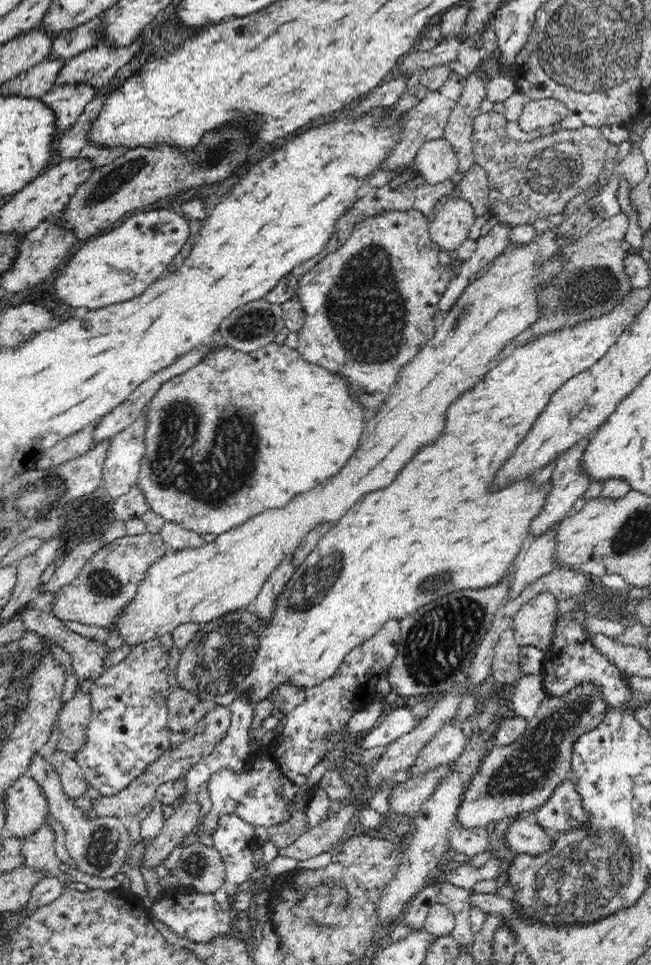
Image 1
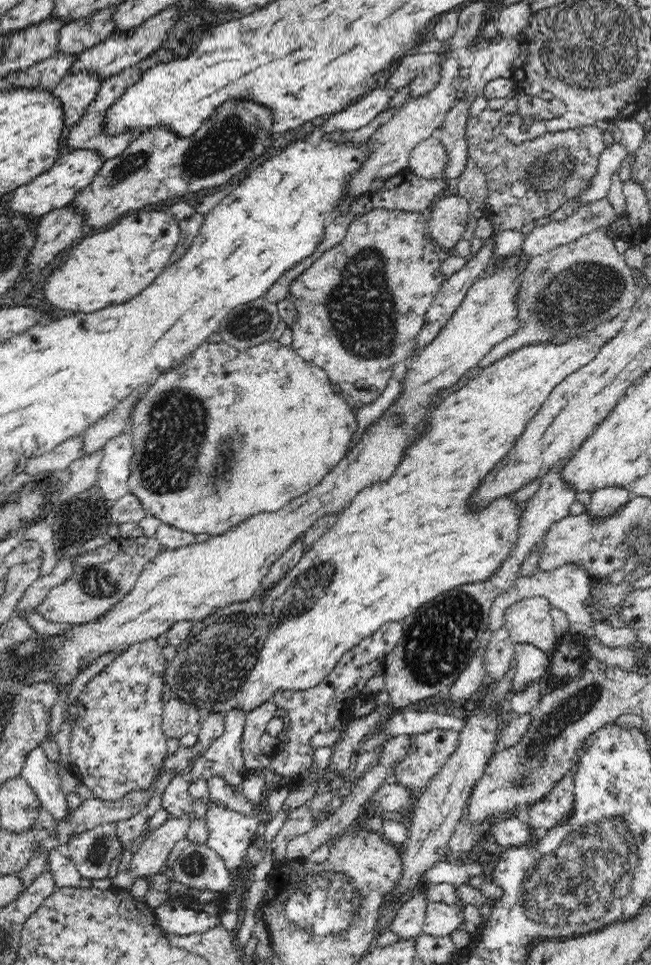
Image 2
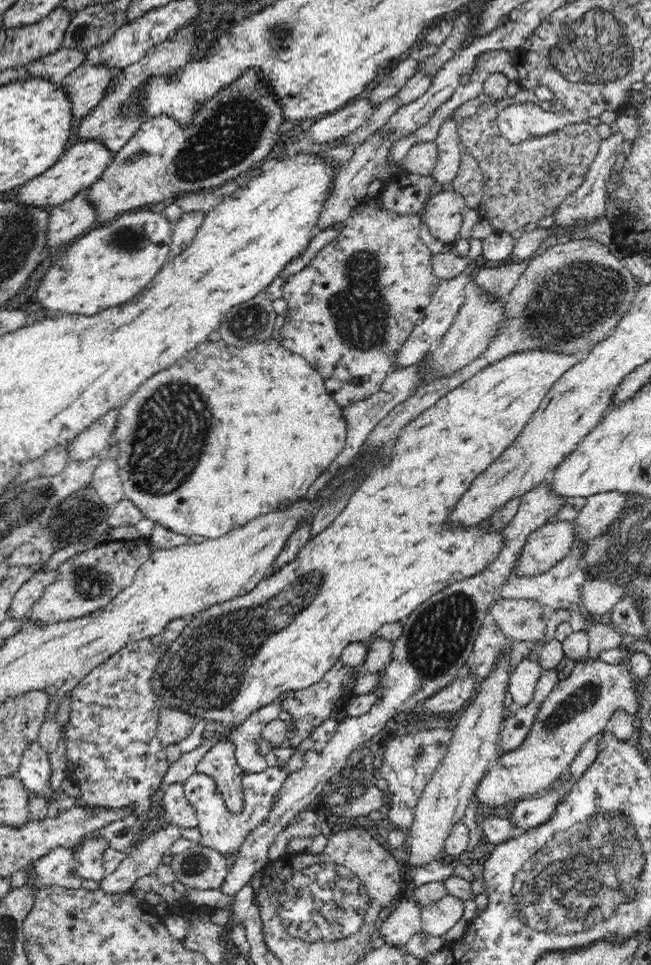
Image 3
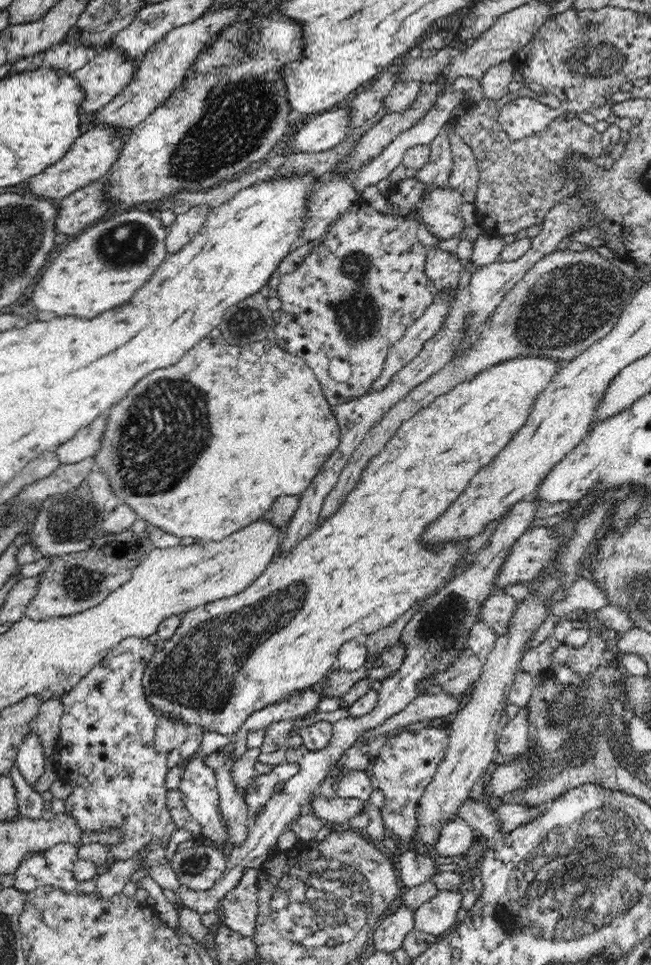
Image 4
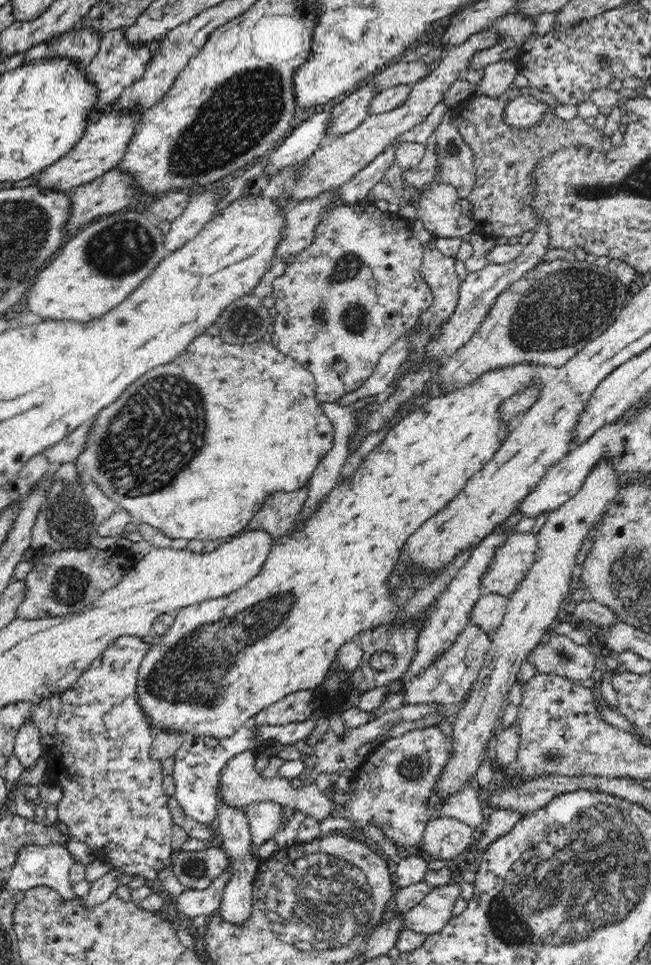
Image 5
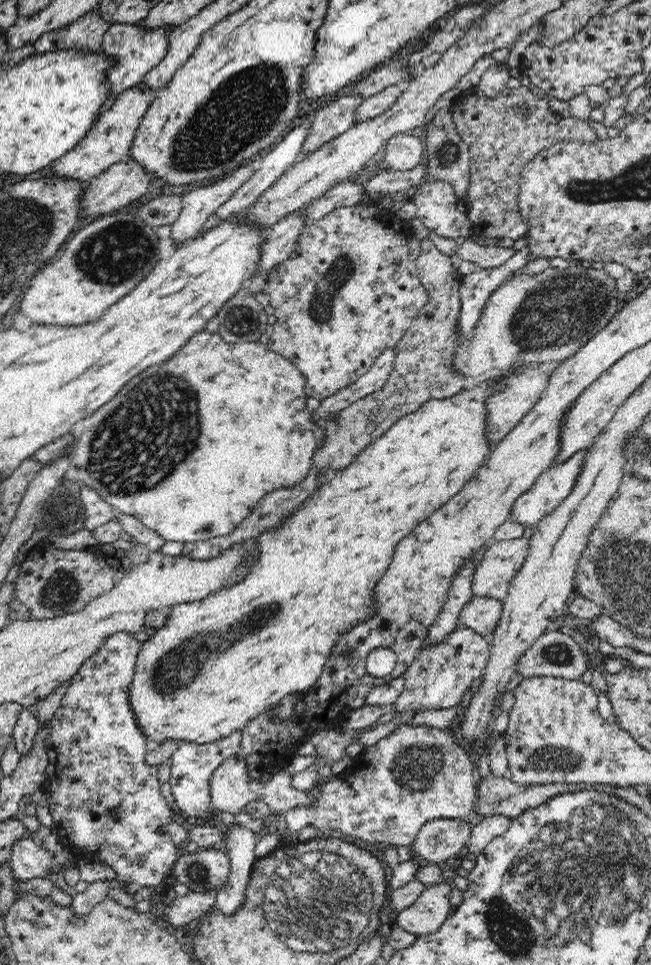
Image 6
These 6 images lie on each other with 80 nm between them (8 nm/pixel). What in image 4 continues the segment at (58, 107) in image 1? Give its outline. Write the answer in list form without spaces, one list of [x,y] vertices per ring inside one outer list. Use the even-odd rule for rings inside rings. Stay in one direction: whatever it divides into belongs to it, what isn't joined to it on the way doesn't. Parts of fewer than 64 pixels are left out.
[[[108,47],[100,50],[88,64],[71,73],[84,93],[79,114],[89,116],[120,94],[120,90],[132,80],[136,66],[137,62],[128,59],[116,47]]]

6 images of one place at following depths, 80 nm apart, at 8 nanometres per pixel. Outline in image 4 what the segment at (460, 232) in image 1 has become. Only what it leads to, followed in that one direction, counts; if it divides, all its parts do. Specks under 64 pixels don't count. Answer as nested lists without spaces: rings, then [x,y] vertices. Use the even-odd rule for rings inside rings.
[[[448,185],[431,187],[418,205],[416,215],[420,222],[424,223],[426,228],[439,240],[448,240],[448,238],[454,238],[464,230],[464,221],[462,221],[460,213],[462,202],[461,193]]]

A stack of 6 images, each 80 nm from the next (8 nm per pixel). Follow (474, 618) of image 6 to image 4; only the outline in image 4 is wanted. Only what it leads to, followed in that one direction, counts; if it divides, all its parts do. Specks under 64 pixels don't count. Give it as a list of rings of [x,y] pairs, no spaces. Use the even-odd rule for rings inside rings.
[[[497,592],[484,602],[481,619],[497,636],[504,636],[510,628],[510,620],[516,614],[518,606],[520,606],[520,602],[512,596]]]

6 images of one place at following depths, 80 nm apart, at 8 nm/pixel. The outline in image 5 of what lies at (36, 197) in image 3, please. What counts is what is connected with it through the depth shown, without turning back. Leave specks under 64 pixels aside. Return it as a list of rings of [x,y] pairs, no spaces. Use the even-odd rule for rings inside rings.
[[[104,113],[98,122],[89,123],[80,141],[60,160],[36,173],[36,186],[49,192],[70,194],[74,189],[89,184],[104,176],[109,170],[116,169],[118,162],[126,153],[133,136],[136,124],[141,120],[141,114],[110,114]]]

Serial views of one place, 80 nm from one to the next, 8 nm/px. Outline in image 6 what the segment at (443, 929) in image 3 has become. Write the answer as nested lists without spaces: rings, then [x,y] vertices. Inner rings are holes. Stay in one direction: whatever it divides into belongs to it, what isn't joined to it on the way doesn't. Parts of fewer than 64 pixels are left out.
[[[449,882],[429,886],[416,902],[398,913],[397,926],[415,935],[435,933],[450,914]]]

